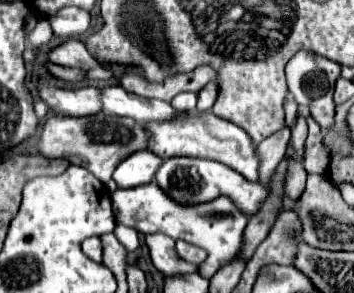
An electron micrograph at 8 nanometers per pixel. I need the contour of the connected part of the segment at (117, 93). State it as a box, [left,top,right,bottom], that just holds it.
[102,85,180,123]

